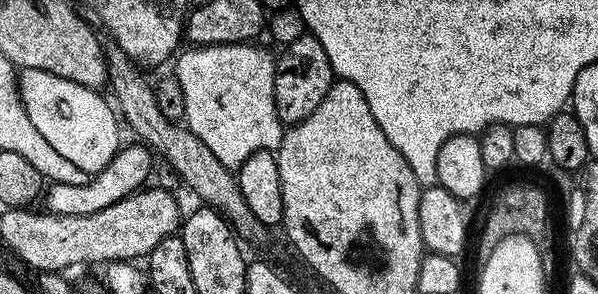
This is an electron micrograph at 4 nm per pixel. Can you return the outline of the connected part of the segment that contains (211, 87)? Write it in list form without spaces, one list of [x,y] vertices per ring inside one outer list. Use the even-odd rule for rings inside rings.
[[[256,43],[197,45],[185,48],[175,58],[177,61],[174,76],[184,95],[185,126],[210,148],[223,166],[231,169],[238,169],[243,162],[248,161],[260,150],[271,152],[279,149],[284,138],[286,127],[277,115],[277,105],[274,103],[276,57],[264,49],[259,49],[258,46]]]

